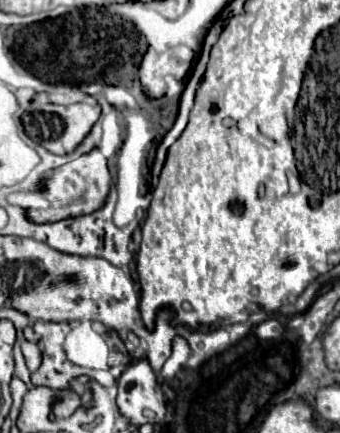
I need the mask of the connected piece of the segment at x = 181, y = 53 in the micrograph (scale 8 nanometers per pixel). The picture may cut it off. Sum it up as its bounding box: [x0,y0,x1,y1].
[139,47,195,99]

